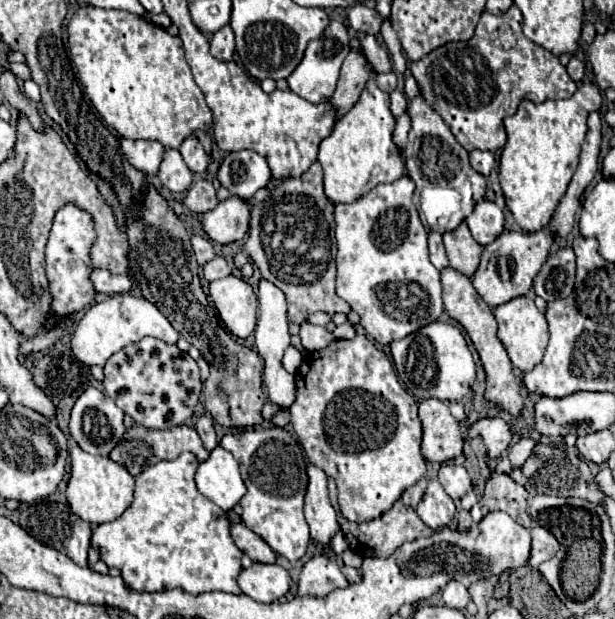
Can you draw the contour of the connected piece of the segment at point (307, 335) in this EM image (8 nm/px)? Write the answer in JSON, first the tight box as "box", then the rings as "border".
{"box":[300,321,334,351],"border":[[[304,321],[300,325],[300,339],[302,339],[304,349],[316,351],[316,349],[324,349],[334,339],[334,335],[330,331],[326,331],[324,327],[318,327],[318,325],[312,325],[310,321]]]}

